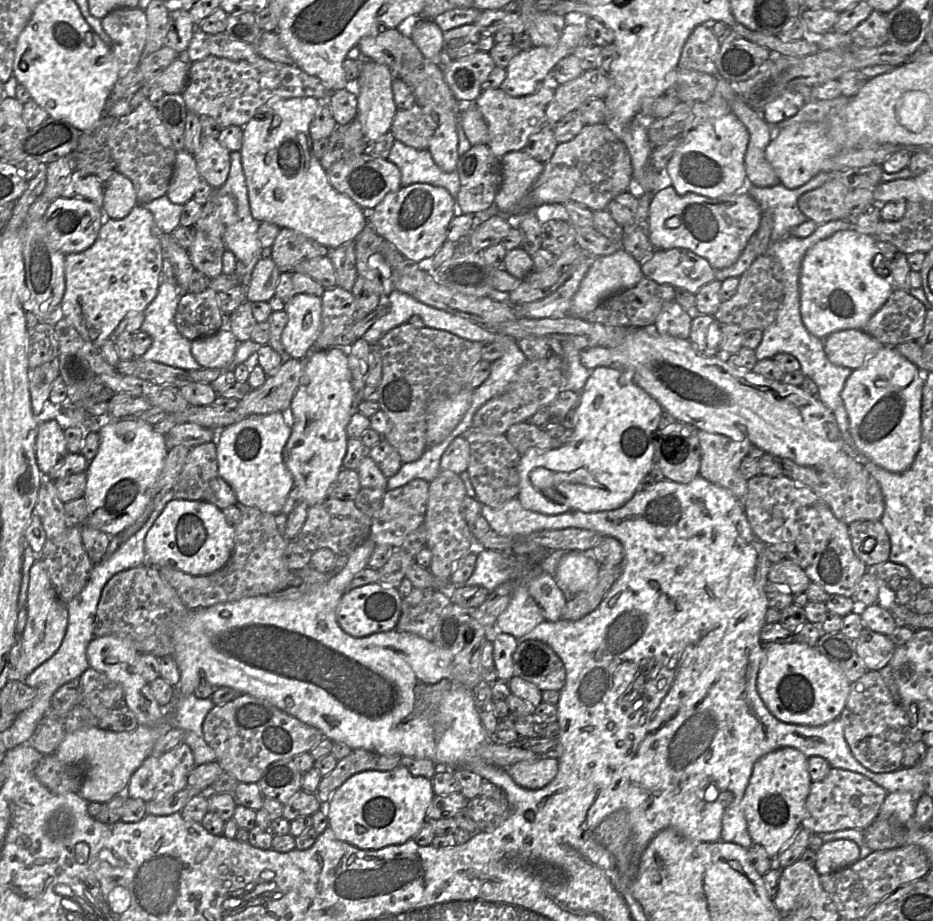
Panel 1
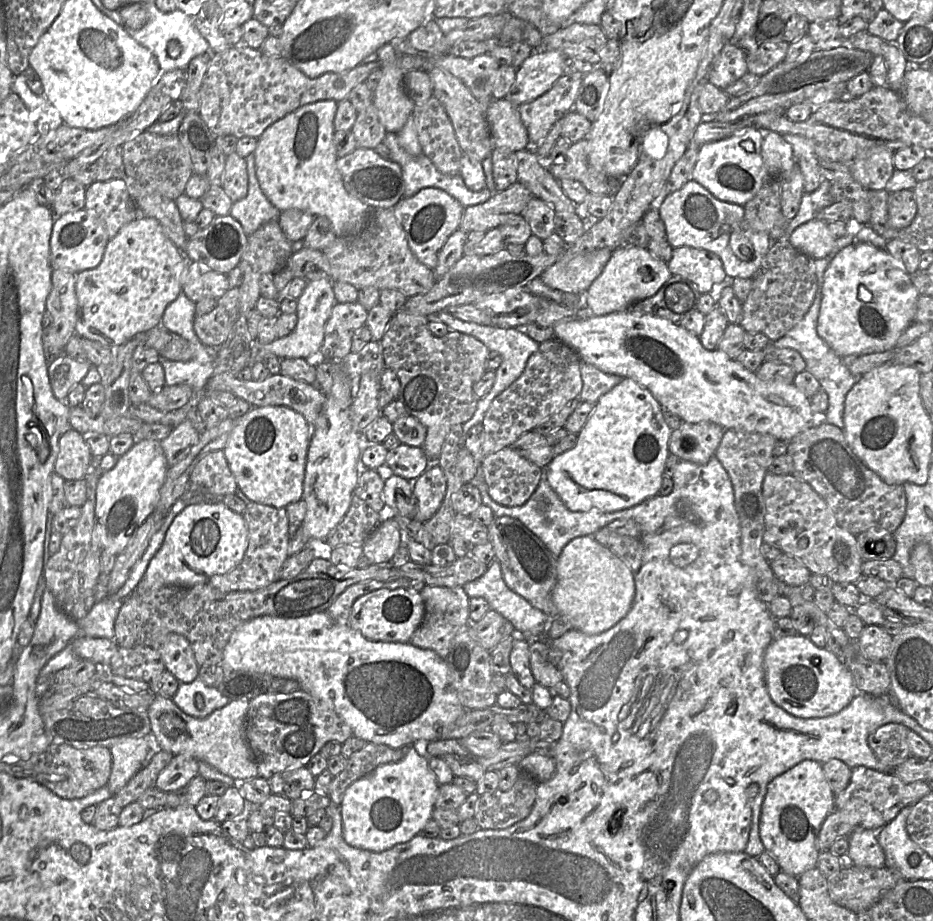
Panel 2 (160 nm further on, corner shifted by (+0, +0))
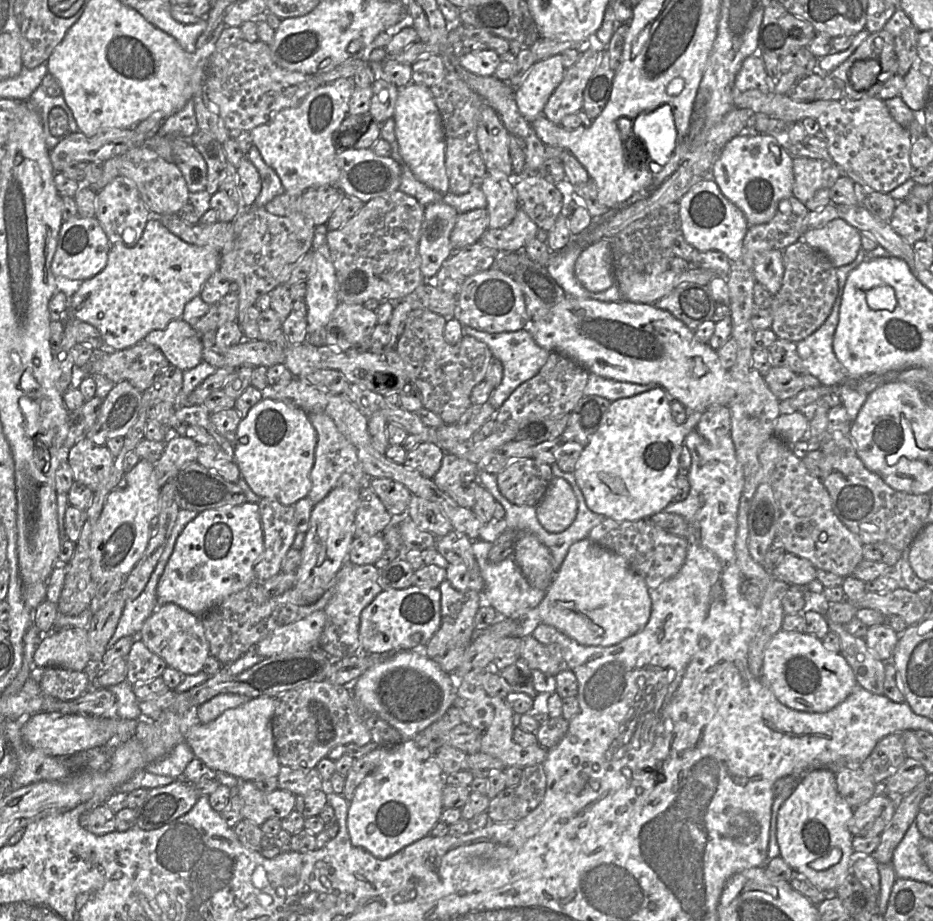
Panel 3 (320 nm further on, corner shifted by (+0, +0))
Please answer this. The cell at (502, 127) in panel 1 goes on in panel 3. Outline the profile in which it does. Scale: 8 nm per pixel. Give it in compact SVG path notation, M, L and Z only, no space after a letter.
M593 38L578 44L576 48L580 51L579 59L565 70L561 83L543 108L542 115L555 124L560 124L564 117L582 109L585 85L594 72L601 51L604 49L604 47L597 47Z

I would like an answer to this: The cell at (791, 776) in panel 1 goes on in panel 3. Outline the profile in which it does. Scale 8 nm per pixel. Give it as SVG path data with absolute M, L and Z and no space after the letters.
M809 768L776 814L779 856L823 893L834 893L851 873L855 853L848 821L853 809L838 792L833 772Z

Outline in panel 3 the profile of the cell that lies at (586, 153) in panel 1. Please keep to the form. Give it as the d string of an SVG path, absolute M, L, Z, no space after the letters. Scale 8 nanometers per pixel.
M486 208L459 214L450 236L453 251L479 241L488 224L489 215Z

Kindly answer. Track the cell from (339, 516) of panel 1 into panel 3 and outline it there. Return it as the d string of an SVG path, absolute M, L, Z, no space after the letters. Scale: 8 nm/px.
M370 487L362 489L356 512L355 538L370 538L375 535L382 535L391 522L392 516L374 491Z

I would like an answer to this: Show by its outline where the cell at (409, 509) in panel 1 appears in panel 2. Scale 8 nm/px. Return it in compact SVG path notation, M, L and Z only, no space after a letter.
M441 467L426 470L412 483L413 493L417 499L417 512L413 518L416 522L430 519L440 507L447 491L447 479Z

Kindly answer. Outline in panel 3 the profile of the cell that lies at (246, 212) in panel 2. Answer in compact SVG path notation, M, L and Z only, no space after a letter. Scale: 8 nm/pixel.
M253 145L251 147L250 151L246 154L246 158L257 169L262 184L258 197L250 207L262 207L275 197L280 196L285 192L278 174L264 162L256 146Z

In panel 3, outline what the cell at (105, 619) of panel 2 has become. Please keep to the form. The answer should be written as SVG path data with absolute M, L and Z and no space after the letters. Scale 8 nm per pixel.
M143 592L133 601L126 603L115 632L109 641L109 647L126 636L137 636L142 624L158 607L157 601L148 601Z

